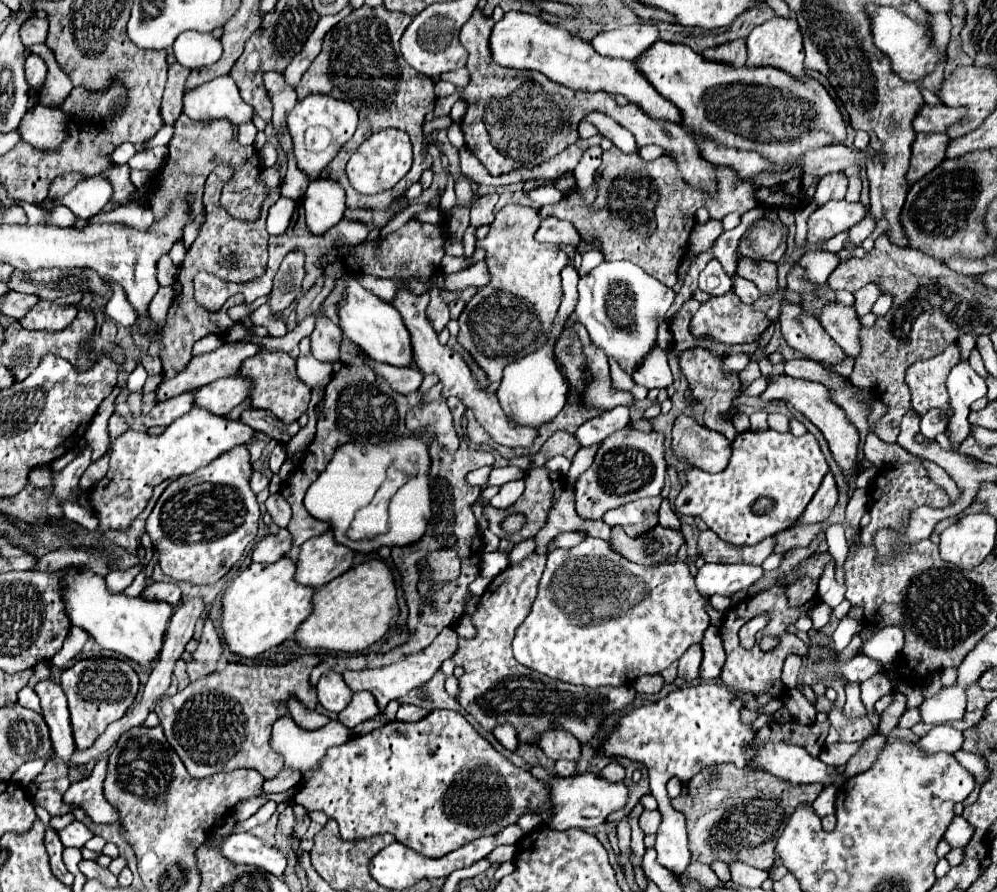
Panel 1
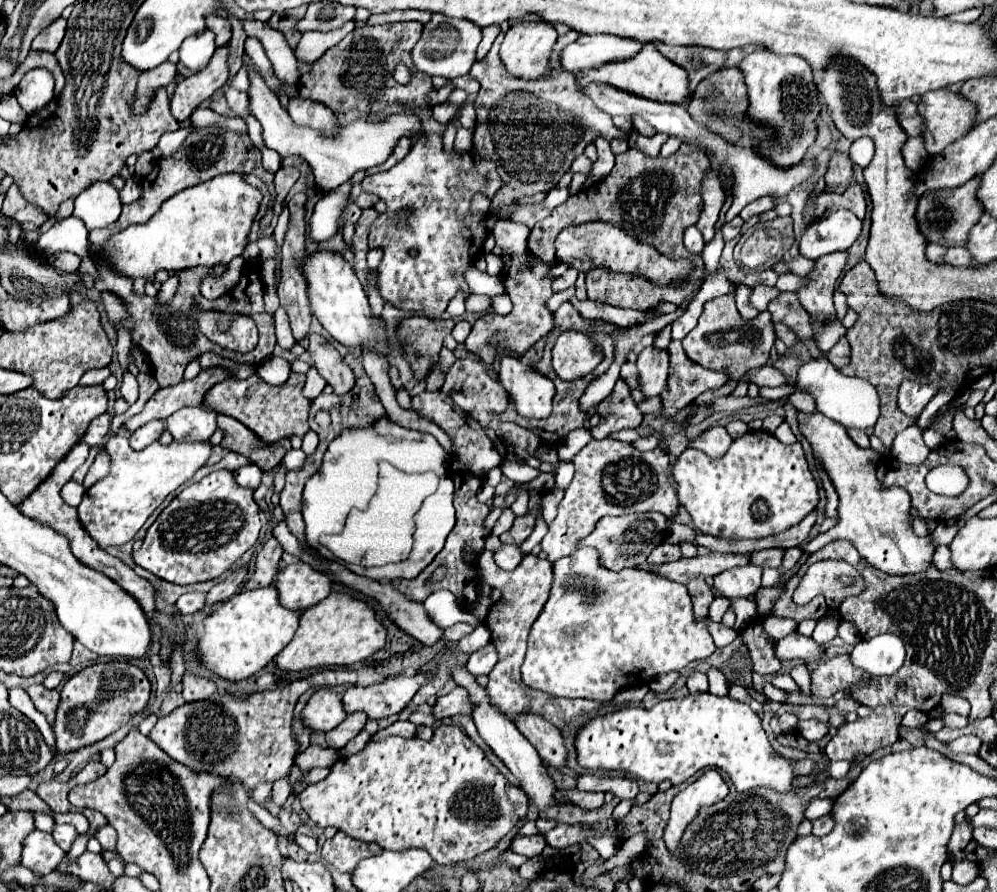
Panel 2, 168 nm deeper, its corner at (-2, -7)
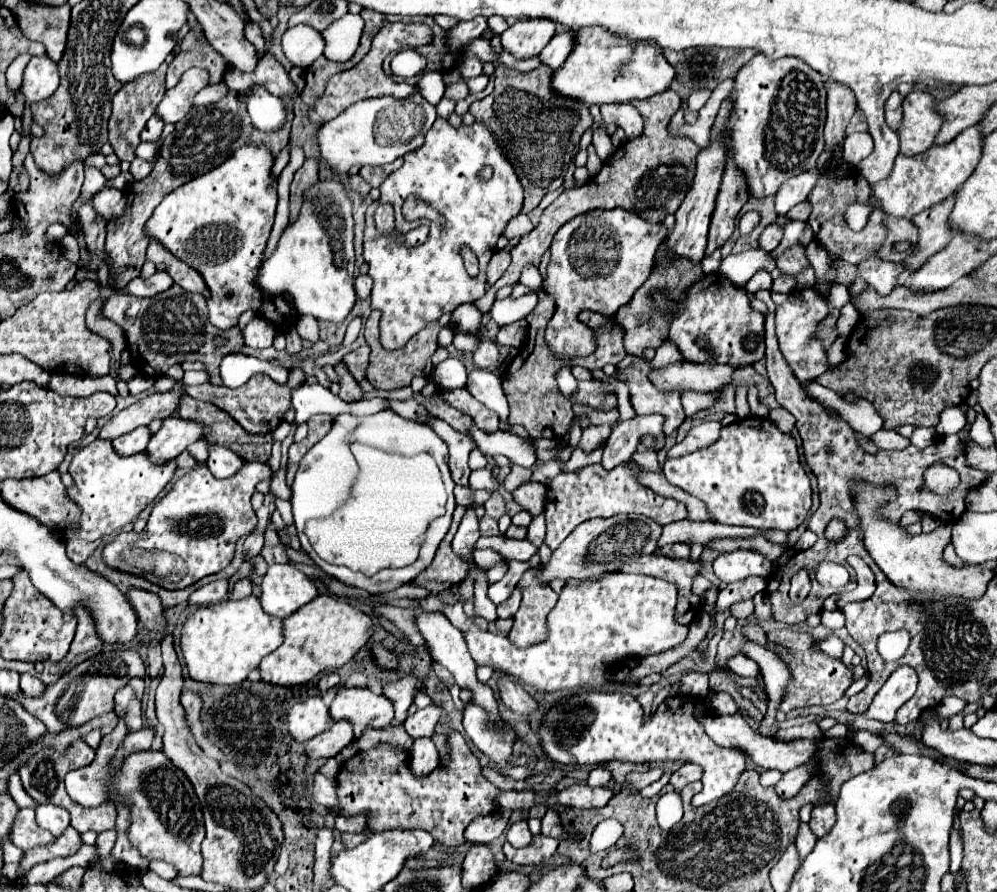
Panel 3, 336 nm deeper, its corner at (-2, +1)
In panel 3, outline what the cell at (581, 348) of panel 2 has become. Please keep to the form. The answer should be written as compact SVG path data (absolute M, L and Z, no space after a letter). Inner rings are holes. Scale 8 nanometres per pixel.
M593 209L573 217L555 233L547 277L543 279L543 291L555 299L555 315L545 333L553 353L569 359L587 357L595 351L591 329L577 321L577 315L581 311L613 315L627 305L633 293L649 279L653 257L667 233L669 229L663 223L643 221L625 209Z

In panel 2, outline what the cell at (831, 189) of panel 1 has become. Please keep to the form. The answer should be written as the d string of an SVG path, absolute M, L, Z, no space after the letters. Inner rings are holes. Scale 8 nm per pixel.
M835 153L829 161L829 169L827 169L827 175L825 175L825 183L829 189L835 189L835 187L847 187L851 181L853 181L853 171L851 171L853 163L847 155L843 153Z

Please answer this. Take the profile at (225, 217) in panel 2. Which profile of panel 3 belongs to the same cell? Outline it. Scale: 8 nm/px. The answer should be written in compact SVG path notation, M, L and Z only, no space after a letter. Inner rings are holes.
M243 145L223 165L211 169L201 177L195 177L181 189L169 193L155 209L147 225L151 239L165 245L177 259L185 261L189 267L201 273L201 277L207 283L207 289L211 291L211 297L207 299L211 325L221 331L235 327L241 313L249 309L255 311L259 317L267 319L269 323L273 323L279 333L285 333L285 329L297 323L297 311L289 305L285 297L269 295L257 285L257 275L263 263L263 251L271 235L277 207L277 181L271 169L273 169L273 155L265 145Z

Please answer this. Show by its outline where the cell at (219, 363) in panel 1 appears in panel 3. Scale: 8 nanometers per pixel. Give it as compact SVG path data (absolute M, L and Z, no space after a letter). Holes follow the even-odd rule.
M175 387L169 393L155 393L133 403L131 407L119 411L115 417L111 417L105 423L105 427L99 433L99 439L113 441L125 433L131 433L141 425L149 425L153 419L169 417L173 409L179 405L181 395L183 395L183 387Z

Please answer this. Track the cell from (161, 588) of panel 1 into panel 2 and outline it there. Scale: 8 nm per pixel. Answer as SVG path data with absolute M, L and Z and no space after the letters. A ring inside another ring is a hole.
M185 593L177 599L179 613L195 613L205 607L205 593Z

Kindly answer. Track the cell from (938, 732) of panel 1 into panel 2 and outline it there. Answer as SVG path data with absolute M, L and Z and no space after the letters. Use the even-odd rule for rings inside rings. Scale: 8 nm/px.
M967 735L967 737L959 737L951 743L945 743L945 747L953 753L971 753L971 755L977 755L979 753L979 747L981 747L981 739L975 737L975 735Z

